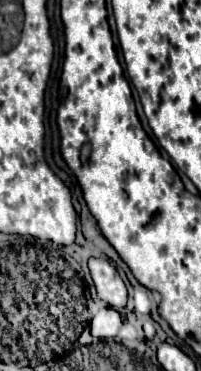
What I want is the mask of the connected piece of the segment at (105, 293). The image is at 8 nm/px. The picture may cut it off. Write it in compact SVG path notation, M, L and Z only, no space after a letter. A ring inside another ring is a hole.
M90 258L88 268L90 268L90 276L94 280L98 298L116 310L124 308L128 292L126 292L122 278L116 272L116 268L110 262L100 260L100 258Z

